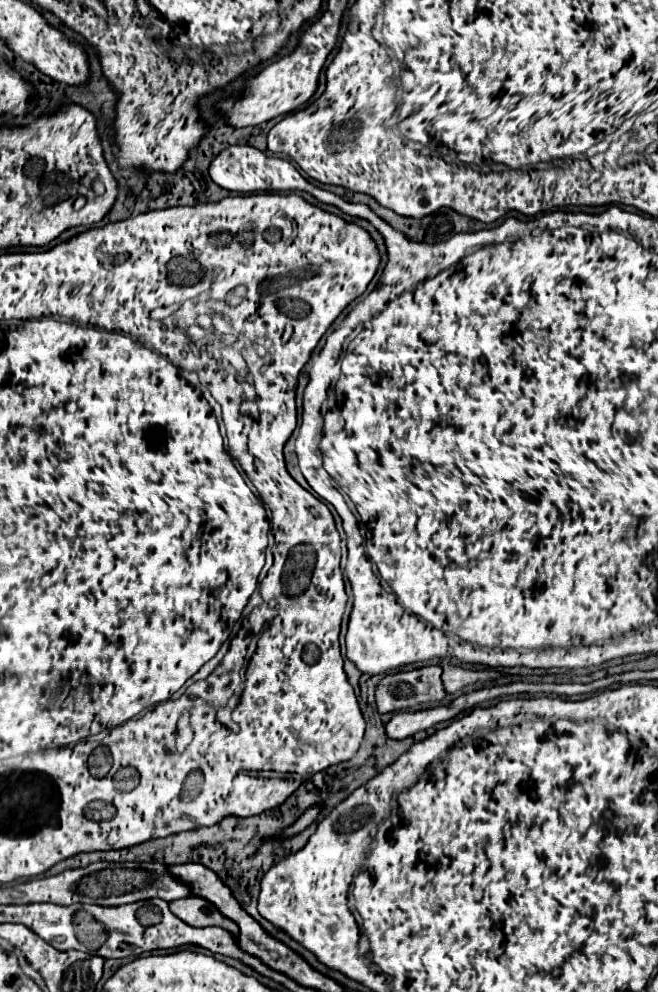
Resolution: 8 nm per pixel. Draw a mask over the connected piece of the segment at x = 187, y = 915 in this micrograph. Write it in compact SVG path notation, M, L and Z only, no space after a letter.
M188 896L184 900L170 902L170 908L172 908L172 914L176 914L180 920L184 920L190 926L196 926L196 928L220 926L220 928L228 930L234 938L238 938L236 924L232 924L232 920L228 920L226 916L220 916L220 912L216 912L216 908L212 908L212 904L208 904L208 900Z

